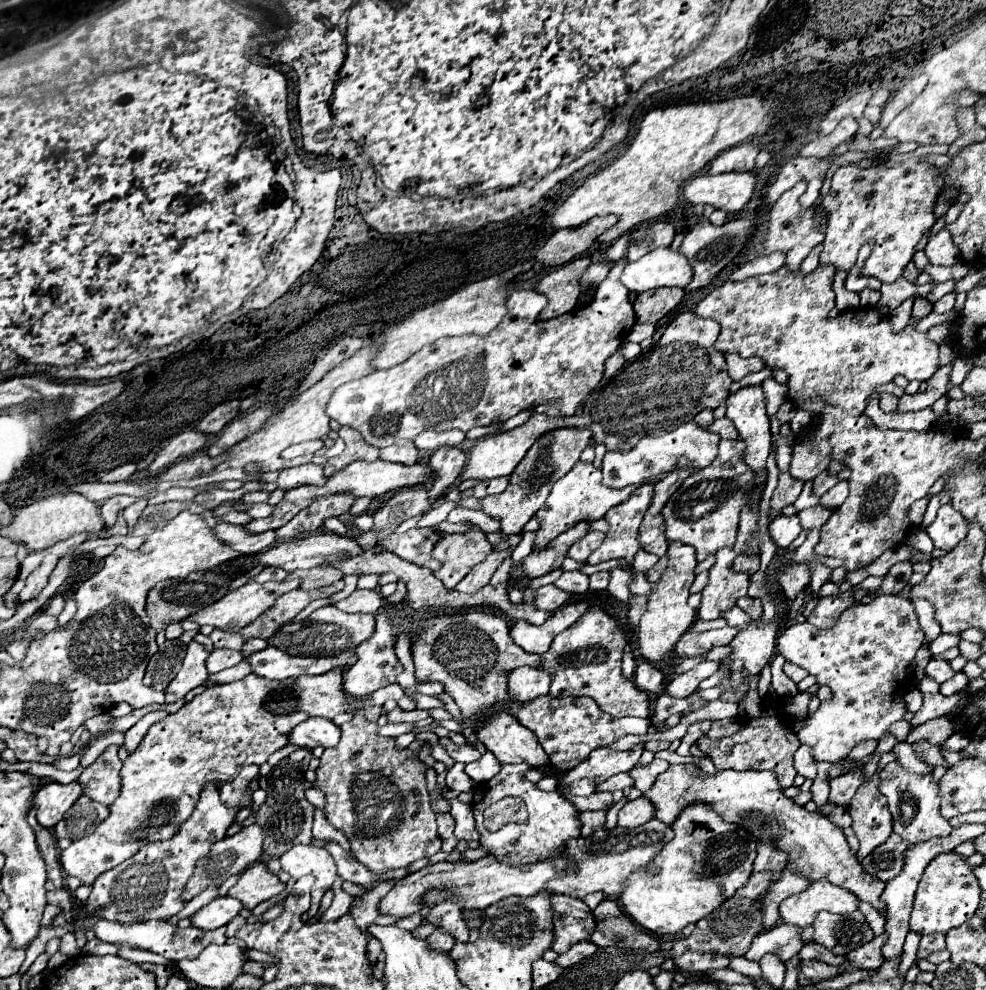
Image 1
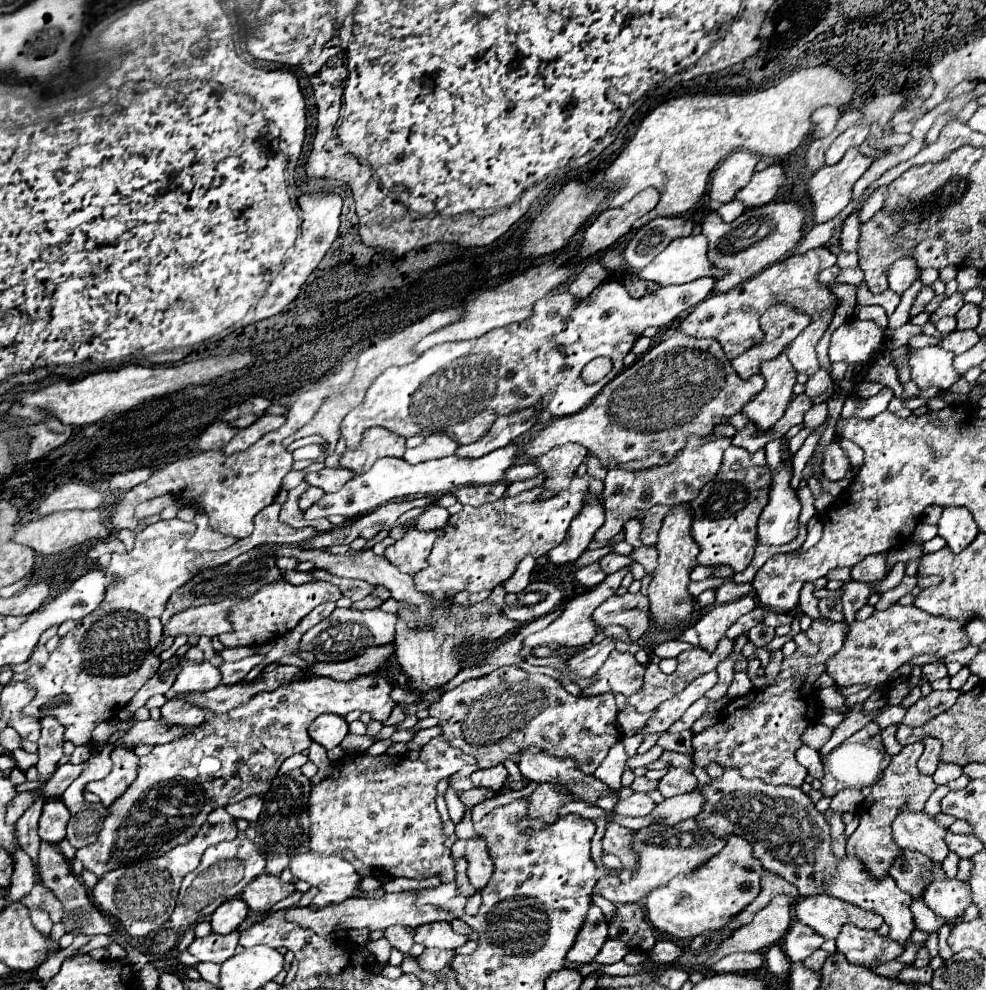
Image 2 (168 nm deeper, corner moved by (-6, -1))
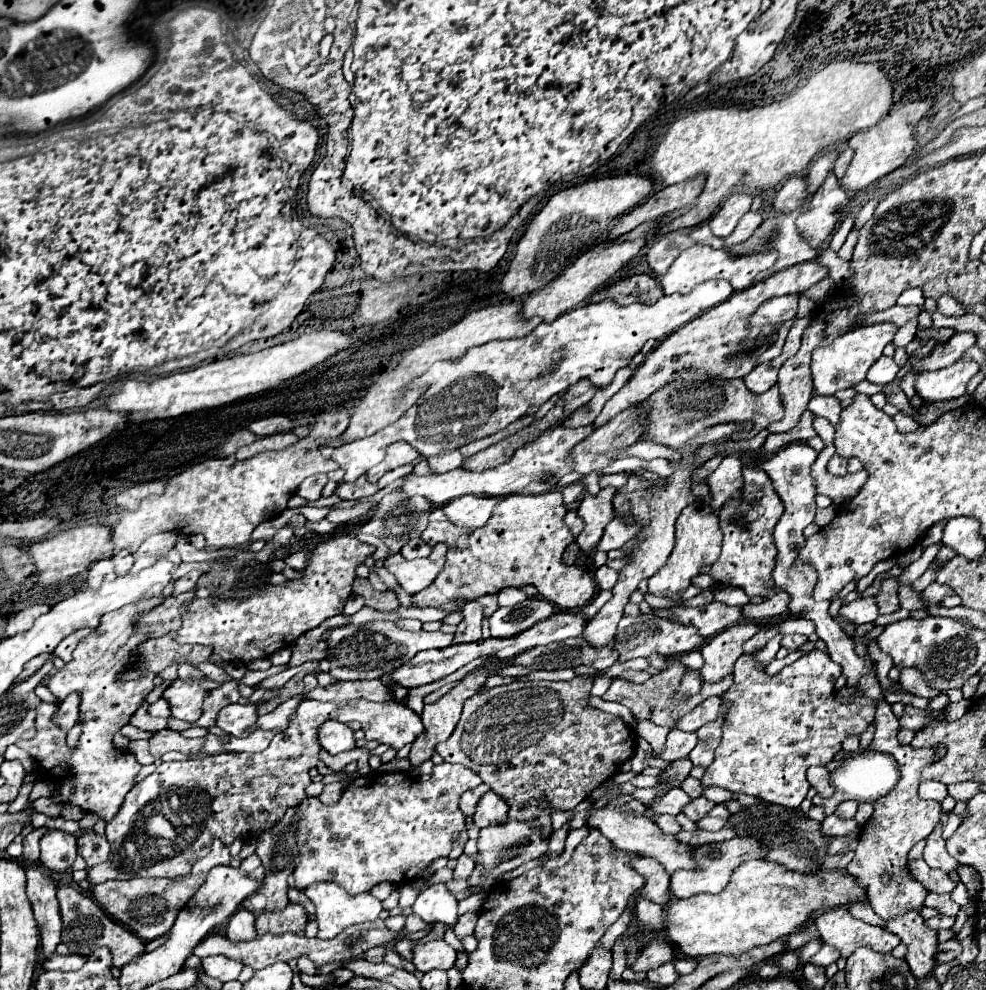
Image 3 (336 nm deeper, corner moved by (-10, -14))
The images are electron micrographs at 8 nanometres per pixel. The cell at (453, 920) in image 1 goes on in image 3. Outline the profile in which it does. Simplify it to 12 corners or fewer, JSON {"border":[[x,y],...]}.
{"border":[[445,941],[419,943],[413,951],[417,971],[451,969],[455,949]]}

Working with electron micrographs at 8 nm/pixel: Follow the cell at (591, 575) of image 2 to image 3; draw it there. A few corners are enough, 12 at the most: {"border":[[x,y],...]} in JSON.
{"border":[[607,565],[595,573],[599,589],[613,589],[619,577]]}

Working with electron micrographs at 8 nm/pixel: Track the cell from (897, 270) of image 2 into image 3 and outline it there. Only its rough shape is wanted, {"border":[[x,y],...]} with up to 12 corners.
{"border":[[919,287],[903,291],[897,305],[923,309],[925,297]]}

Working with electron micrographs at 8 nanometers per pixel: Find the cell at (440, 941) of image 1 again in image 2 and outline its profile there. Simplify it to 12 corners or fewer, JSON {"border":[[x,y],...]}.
{"border":[[425,948],[419,956],[423,970],[443,970],[453,950]]}

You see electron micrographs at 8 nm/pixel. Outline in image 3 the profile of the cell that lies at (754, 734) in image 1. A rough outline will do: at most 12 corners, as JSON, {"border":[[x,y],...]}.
{"border":[[821,649],[735,663],[705,787],[783,807],[875,719]]}

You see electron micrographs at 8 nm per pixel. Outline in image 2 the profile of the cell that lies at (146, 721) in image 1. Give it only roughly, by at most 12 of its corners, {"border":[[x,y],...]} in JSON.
{"border":[[185,700],[161,708],[161,724],[197,726],[207,710]]}

